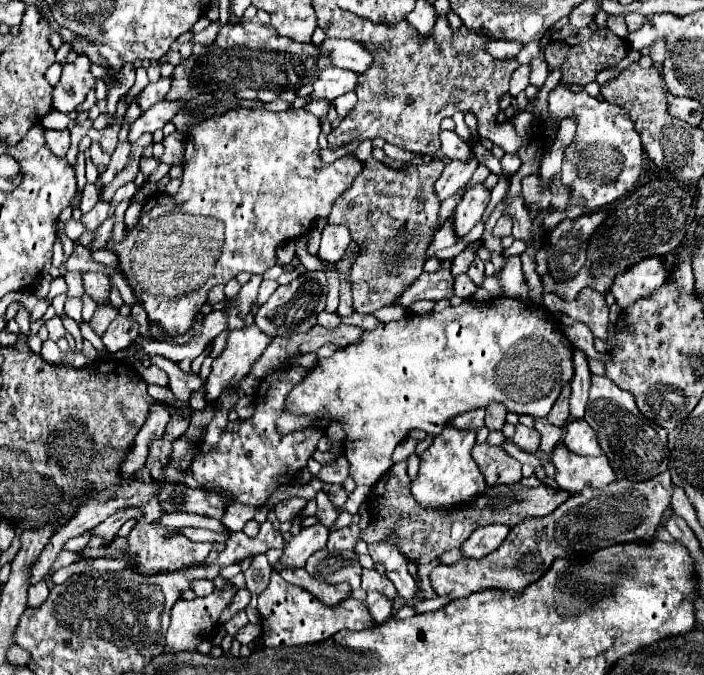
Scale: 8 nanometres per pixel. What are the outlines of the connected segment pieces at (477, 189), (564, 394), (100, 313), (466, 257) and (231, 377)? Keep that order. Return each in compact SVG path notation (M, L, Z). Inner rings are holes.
M476 184L476 186L466 190L464 198L456 206L454 222L452 222L454 230L456 230L456 234L460 238L464 234L468 234L480 222L484 210L486 210L488 200L490 200L490 192L484 188L484 184Z
M570 384L564 386L564 390L560 392L560 398L556 400L556 406L552 406L548 420L554 426L564 426L570 420L570 412L568 412L568 400L570 400Z
M110 304L108 306L98 306L96 312L94 312L94 318L90 320L90 326L94 328L94 332L98 336L102 336L114 318L116 318L116 308L114 306L110 306Z
M476 240L476 242L472 242L472 246L476 246L476 250L464 250L464 252L460 252L454 260L452 260L452 274L454 276L458 276L458 274L464 274L468 268L470 268L470 264L472 264L472 260L474 260L474 256L476 256L476 252L480 250L480 246L482 246L482 240Z
M256 324L232 330L226 340L226 348L212 362L212 372L206 380L206 398L214 402L222 390L236 386L252 368L252 364L262 356L266 346L272 342Z

